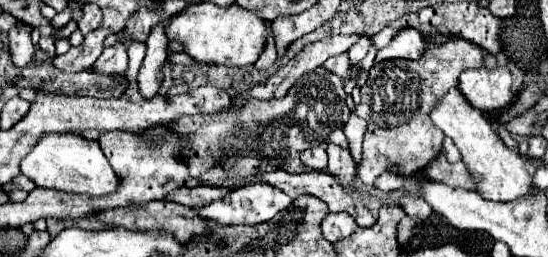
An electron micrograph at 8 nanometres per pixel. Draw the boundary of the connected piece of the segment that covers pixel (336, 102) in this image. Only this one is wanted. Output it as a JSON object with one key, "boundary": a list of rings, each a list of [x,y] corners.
{"boundary":[[[317,67],[305,73],[283,99],[247,103],[243,111],[221,111],[219,115],[183,115],[175,119],[169,125],[169,129],[175,131],[187,143],[187,151],[183,151],[183,155],[187,155],[189,177],[201,177],[207,167],[219,161],[225,165],[225,169],[237,171],[239,175],[263,173],[263,171],[273,171],[273,169],[285,169],[289,173],[299,173],[303,169],[303,163],[299,159],[301,151],[321,145],[323,141],[339,143],[339,145],[347,143],[343,135],[343,127],[351,111],[345,103],[345,97],[347,97],[345,81],[339,75],[333,75],[331,71],[327,71],[325,67]]]}

